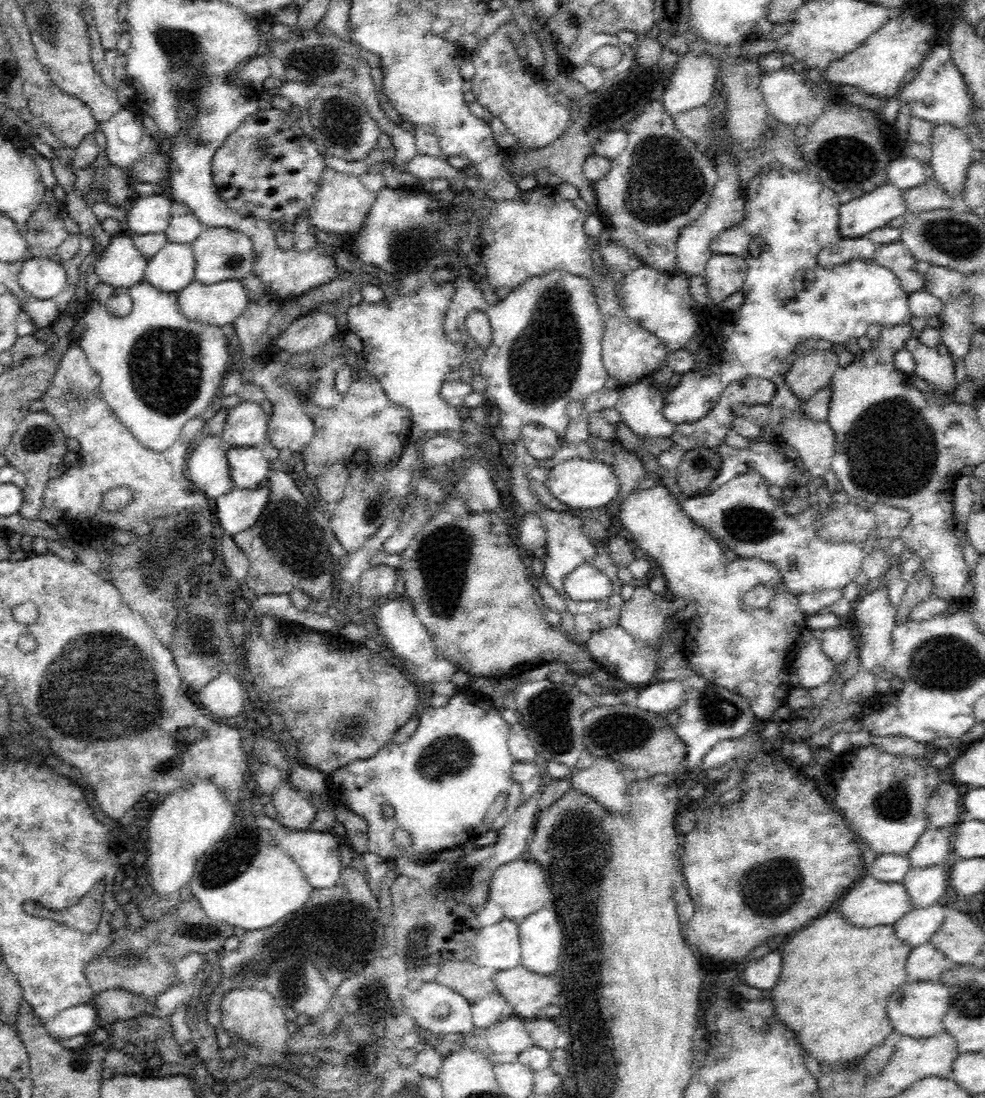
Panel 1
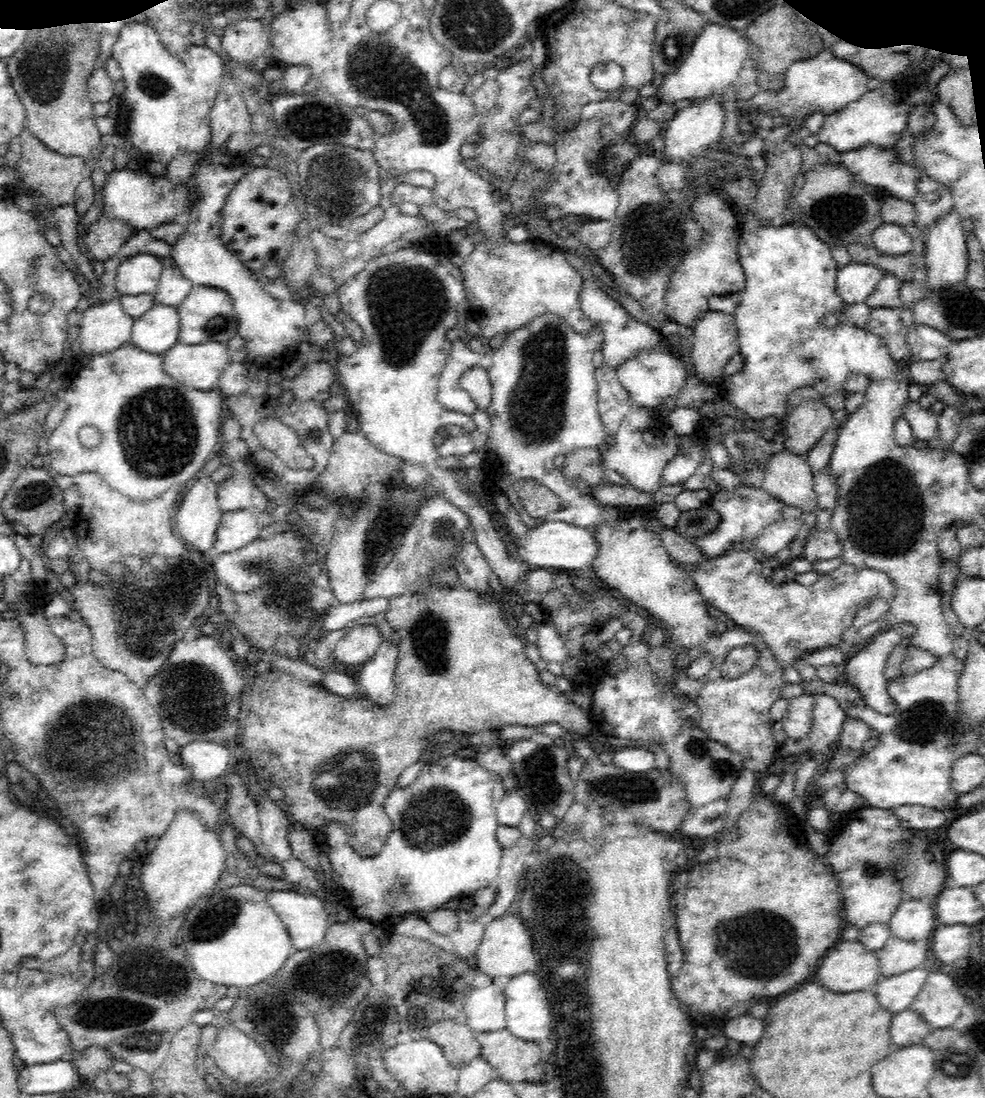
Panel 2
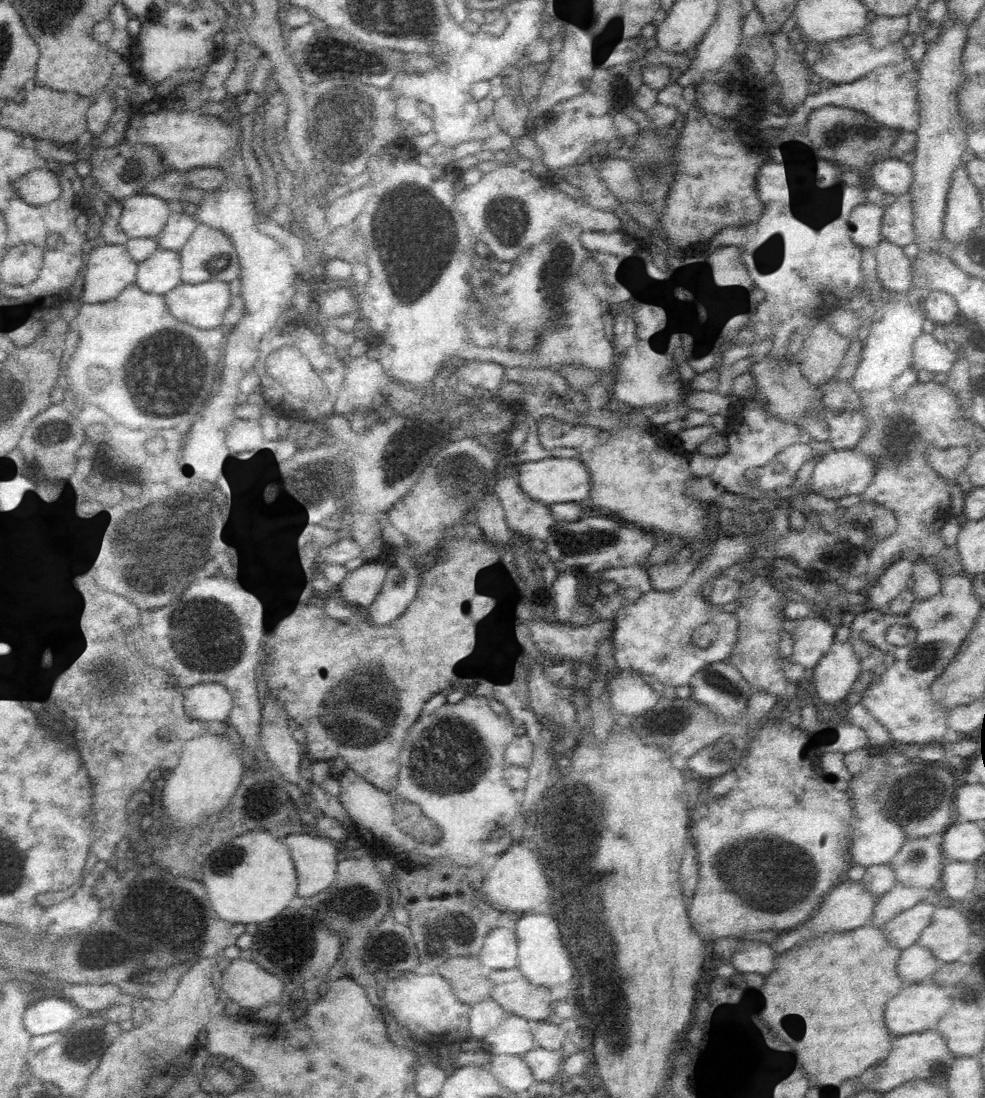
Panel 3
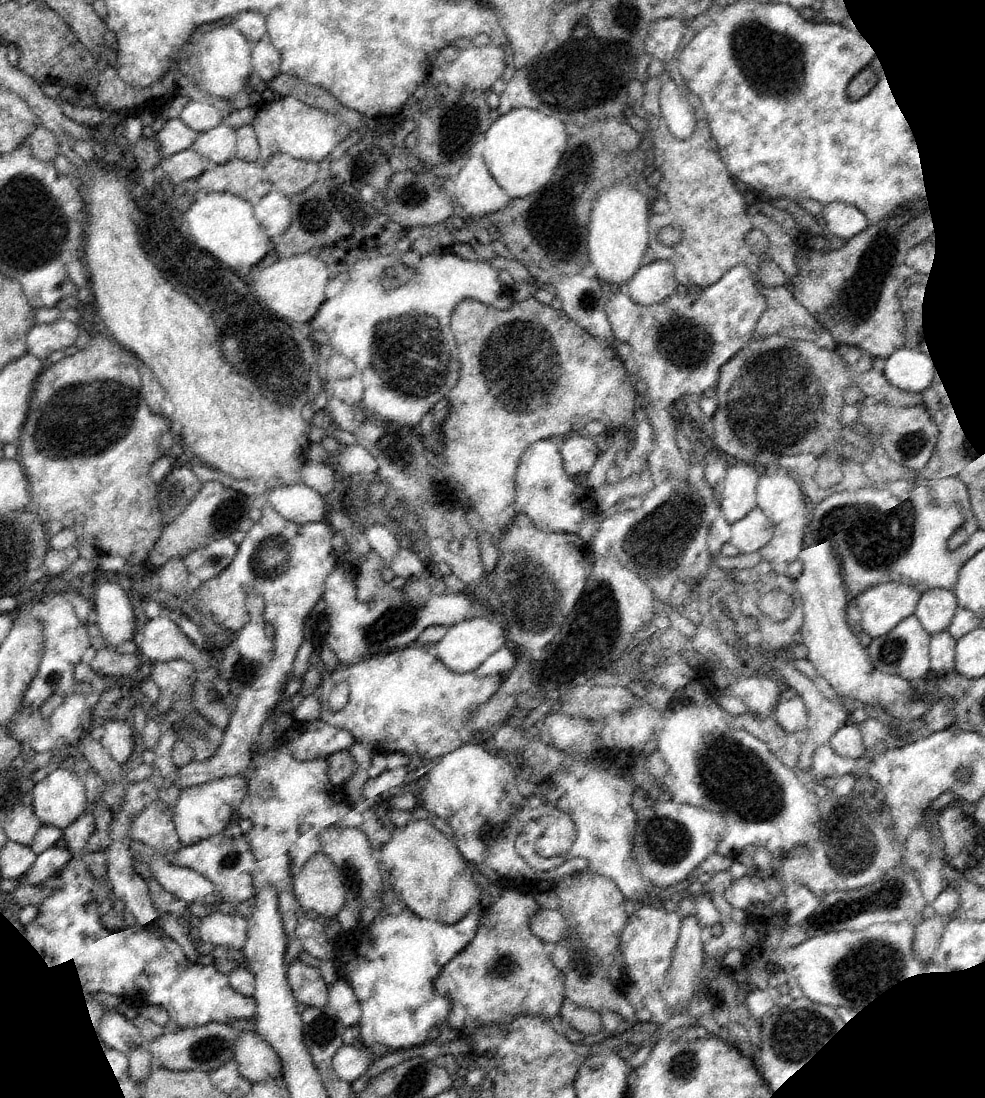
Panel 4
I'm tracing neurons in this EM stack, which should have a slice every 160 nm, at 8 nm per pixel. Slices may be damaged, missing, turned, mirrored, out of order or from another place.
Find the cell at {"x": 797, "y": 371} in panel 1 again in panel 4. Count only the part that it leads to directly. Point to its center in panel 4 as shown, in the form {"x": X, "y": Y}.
{"x": 317, "y": 885}

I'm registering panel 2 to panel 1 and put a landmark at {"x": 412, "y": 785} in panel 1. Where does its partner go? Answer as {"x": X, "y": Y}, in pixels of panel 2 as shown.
{"x": 400, "y": 846}

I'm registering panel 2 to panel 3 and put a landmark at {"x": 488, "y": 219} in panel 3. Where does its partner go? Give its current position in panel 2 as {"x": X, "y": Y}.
{"x": 480, "y": 281}

